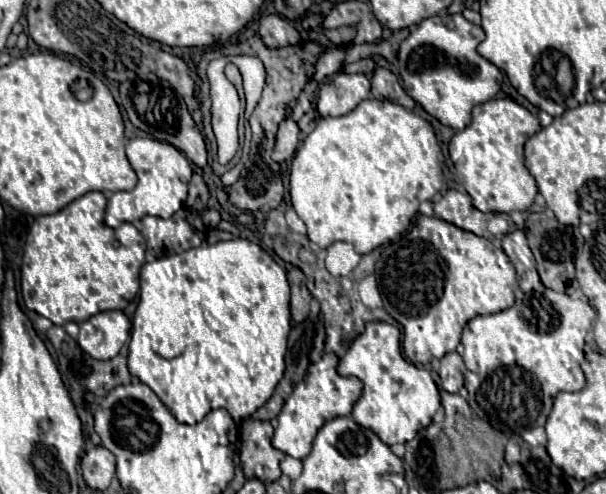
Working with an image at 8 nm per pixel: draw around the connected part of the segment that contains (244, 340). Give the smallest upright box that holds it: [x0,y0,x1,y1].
[127,237,291,424]

